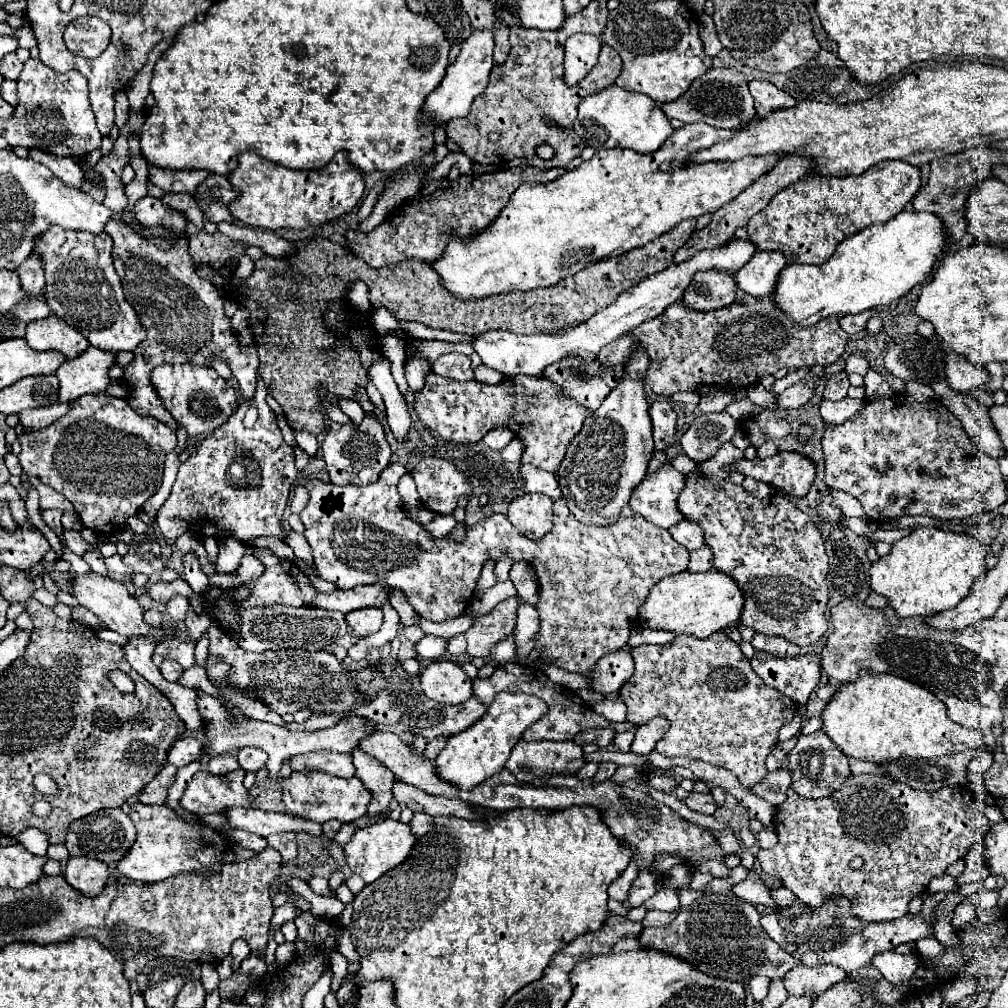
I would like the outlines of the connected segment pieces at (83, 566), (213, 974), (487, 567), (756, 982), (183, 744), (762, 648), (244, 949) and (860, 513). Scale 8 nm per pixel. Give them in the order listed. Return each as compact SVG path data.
M62 547L62 552L62 559L70 563L72 572L74 571L79 575L91 572L89 565L82 559L81 556L74 554L67 547Z
M200 964L200 966L202 966L202 986L204 986L206 994L212 994L220 986L218 972L216 972L214 964Z
M494 560L485 562L480 578L478 578L478 582L476 582L476 590L474 590L474 596L476 596L476 598L482 598L482 594L486 592L486 588L490 588L492 584L496 584L496 577L494 575L495 565L496 562L494 562Z
M756 976L756 978L750 980L750 990L752 990L752 996L754 996L756 1002L762 1002L766 998L768 984L770 984L770 980L764 978L764 976Z
M182 736L168 750L168 762L174 764L176 768L182 768L182 766L188 766L190 762L200 760L202 752L204 752L202 740L192 736Z
M756 634L752 640L756 652L766 652L776 658L794 658L800 654L800 646L788 644L788 640L780 640L780 636L760 636Z
M236 940L236 944L232 944L230 956L232 956L232 972L238 972L238 964L240 960L244 960L250 954L248 944L244 944L244 940Z
M836 492L836 494L834 494L834 502L836 502L836 506L842 508L842 512L844 512L846 516L856 516L856 518L864 518L864 516L866 516L864 510L862 510L862 504L860 504L854 496L850 496L850 494Z

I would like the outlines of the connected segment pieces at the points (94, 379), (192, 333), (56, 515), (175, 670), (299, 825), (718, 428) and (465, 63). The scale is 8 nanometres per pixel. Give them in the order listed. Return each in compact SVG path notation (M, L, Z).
M90 346L80 356L64 362L56 376L60 378L60 402L72 402L84 394L104 392L110 384L108 370L116 364L116 352Z
M130 110L130 118L120 128L120 136L114 144L114 150L100 160L102 164L98 164L100 174L106 178L106 208L116 212L108 220L104 230L114 242L112 258L114 258L114 268L120 274L124 296L128 304L132 304L132 308L136 310L140 322L148 332L148 338L144 340L144 344L140 344L140 348L136 348L134 352L136 358L132 364L126 366L126 374L122 378L122 382L128 388L128 402L134 408L134 412L142 416L154 416L156 420L164 420L164 424L176 430L176 420L172 420L172 414L168 414L162 408L164 404L160 398L156 398L156 390L150 384L150 372L154 366L184 364L184 362L204 366L212 360L214 354L216 358L226 360L230 364L230 370L238 380L238 392L242 392L240 394L242 400L252 400L258 386L258 378L256 378L258 354L252 348L240 350L238 336L234 334L226 336L224 296L214 284L196 276L192 268L192 258L188 256L188 244L186 244L188 240L184 236L146 238L122 218L122 212L126 210L126 194L120 174L124 166L130 164L128 138L140 136L144 120L146 114Z
M44 510L42 512L42 518L44 518L44 522L54 530L54 532L58 532L58 530L62 530L62 524L60 524L60 516L62 516L62 512L60 510Z
M166 658L166 660L160 664L160 672L162 672L162 676L164 676L166 680L176 682L176 680L182 676L184 668L182 668L176 660L168 660L168 658Z
M230 808L224 812L224 816L230 820L234 828L254 832L258 836L270 836L280 832L306 832L310 836L322 834L322 824L304 818L304 816L290 816L290 814L278 814L278 812L264 812L256 808Z
M728 412L702 414L680 438L684 454L696 464L710 460L716 450L738 432L738 422Z
M474 30L470 34L470 38L462 44L460 56L456 58L454 64L450 64L446 68L446 76L440 82L440 86L426 98L424 110L434 114L434 122L448 122L452 118L462 118L470 112L470 104L472 100L484 92L488 78L490 78L490 70L494 66L492 60L492 52L494 52L494 32L492 30Z

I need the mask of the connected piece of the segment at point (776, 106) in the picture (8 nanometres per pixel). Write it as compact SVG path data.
M752 80L750 94L754 96L754 108L758 116L768 116L774 110L782 110L784 106L796 106L798 102L786 92L778 90L774 84L766 80Z

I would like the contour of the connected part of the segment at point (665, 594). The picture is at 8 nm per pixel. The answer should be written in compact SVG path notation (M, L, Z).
M680 572L662 578L640 606L640 624L652 630L666 630L674 634L688 634L694 638L708 638L710 634L736 624L740 618L744 600L736 582L718 572Z

